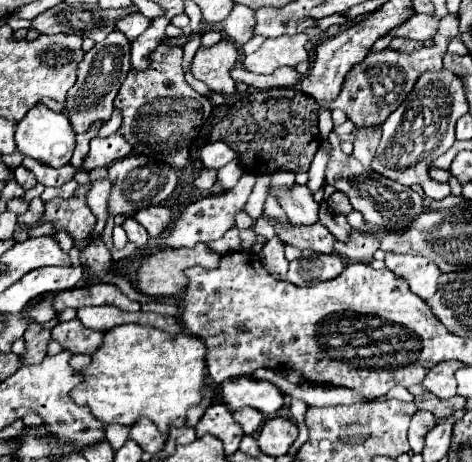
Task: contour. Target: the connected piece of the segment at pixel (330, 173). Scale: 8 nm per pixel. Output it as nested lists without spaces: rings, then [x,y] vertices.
[[[334,131],[330,132],[328,139],[332,144],[332,152],[328,166],[326,166],[326,184],[334,186],[338,192],[346,194],[350,198],[352,208],[360,210],[366,222],[372,222],[378,226],[388,226],[388,230],[404,230],[408,226],[408,222],[412,222],[412,218],[416,218],[420,212],[424,212],[422,198],[418,196],[418,192],[384,178],[374,170],[364,168],[354,156],[344,154],[340,148],[340,138]]]

